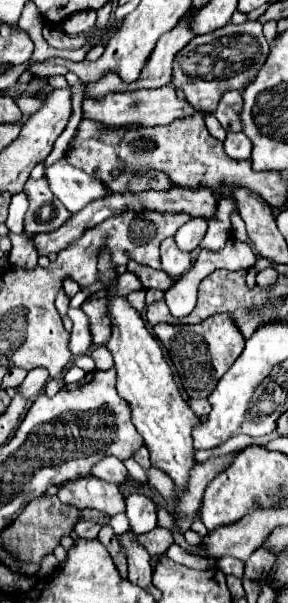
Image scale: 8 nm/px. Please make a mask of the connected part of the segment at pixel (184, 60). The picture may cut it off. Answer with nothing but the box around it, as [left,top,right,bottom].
[172,22,268,114]

